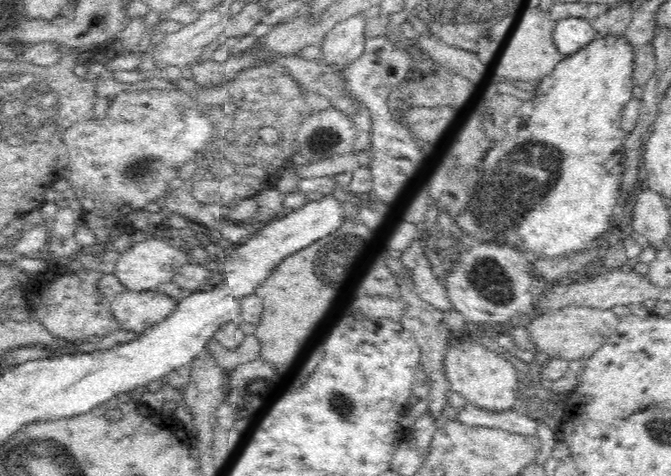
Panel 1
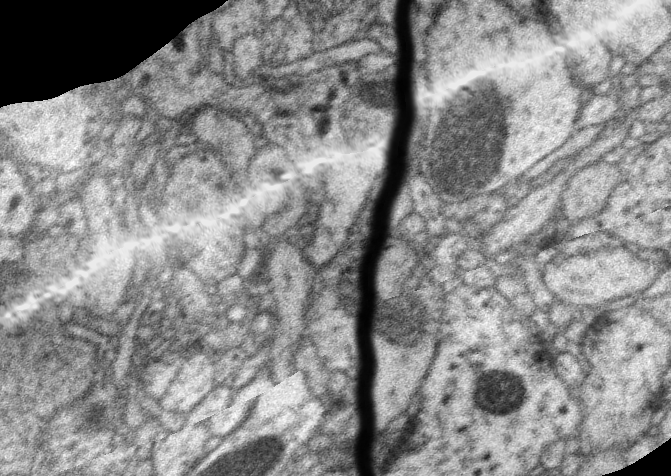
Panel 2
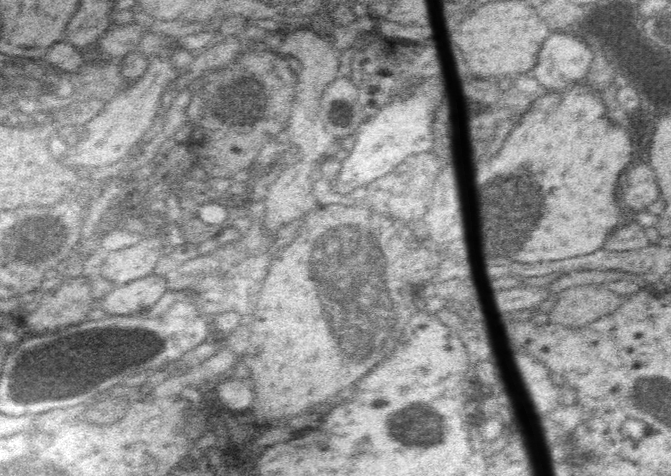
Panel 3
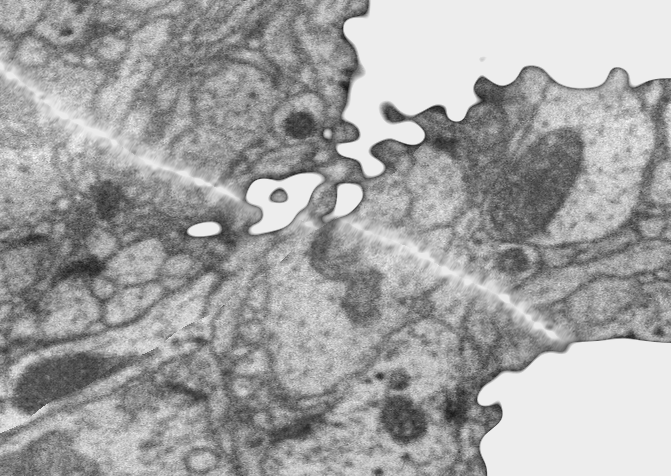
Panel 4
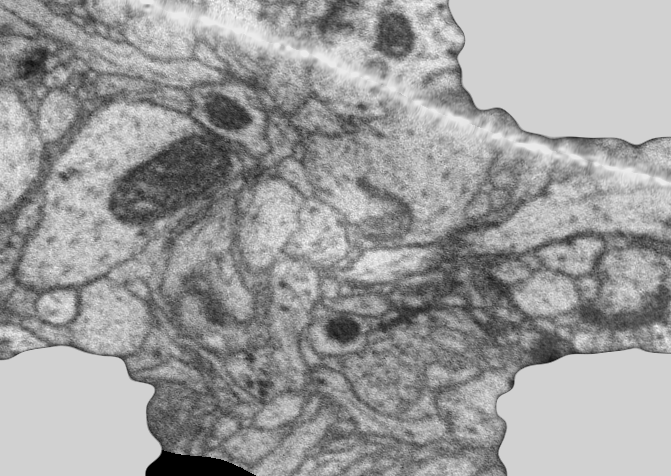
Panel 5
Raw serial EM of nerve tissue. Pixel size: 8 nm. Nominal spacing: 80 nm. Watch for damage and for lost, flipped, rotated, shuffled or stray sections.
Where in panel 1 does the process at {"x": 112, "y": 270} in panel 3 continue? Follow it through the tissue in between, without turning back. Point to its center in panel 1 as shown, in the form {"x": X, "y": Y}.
{"x": 142, "y": 268}

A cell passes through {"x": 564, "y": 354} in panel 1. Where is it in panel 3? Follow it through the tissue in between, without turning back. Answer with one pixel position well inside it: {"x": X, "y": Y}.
{"x": 580, "y": 307}

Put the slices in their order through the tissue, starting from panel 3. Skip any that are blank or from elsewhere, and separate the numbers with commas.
3, 2, 4, 5, 1

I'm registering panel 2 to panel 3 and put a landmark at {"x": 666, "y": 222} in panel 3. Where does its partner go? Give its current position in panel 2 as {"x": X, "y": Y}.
{"x": 625, "y": 77}

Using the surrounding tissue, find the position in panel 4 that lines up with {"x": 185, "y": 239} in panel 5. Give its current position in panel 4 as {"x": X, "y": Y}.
{"x": 504, "y": 131}

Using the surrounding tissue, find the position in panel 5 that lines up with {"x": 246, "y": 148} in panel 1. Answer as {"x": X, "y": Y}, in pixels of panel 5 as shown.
{"x": 418, "y": 343}

